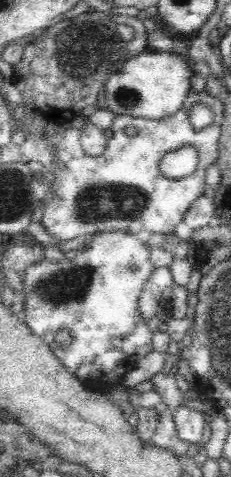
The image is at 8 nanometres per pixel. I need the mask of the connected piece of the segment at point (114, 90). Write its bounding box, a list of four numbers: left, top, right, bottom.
[100,51,191,120]

